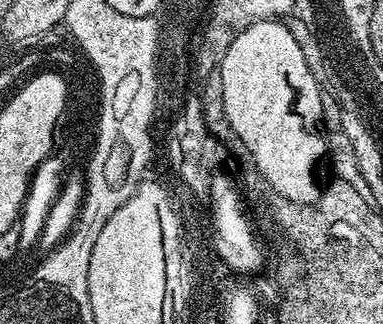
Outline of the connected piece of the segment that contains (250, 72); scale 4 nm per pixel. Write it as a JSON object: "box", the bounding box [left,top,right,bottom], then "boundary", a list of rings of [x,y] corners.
{"box":[217,20,327,206],"boundary":[[[282,20],[257,22],[237,35],[225,51],[217,70],[224,87],[228,123],[247,146],[259,174],[287,201],[304,206],[314,205],[321,192],[315,168],[327,153],[327,141],[319,130],[319,124],[323,121],[323,97],[319,94],[322,93],[321,86],[314,81],[299,39]]]}

